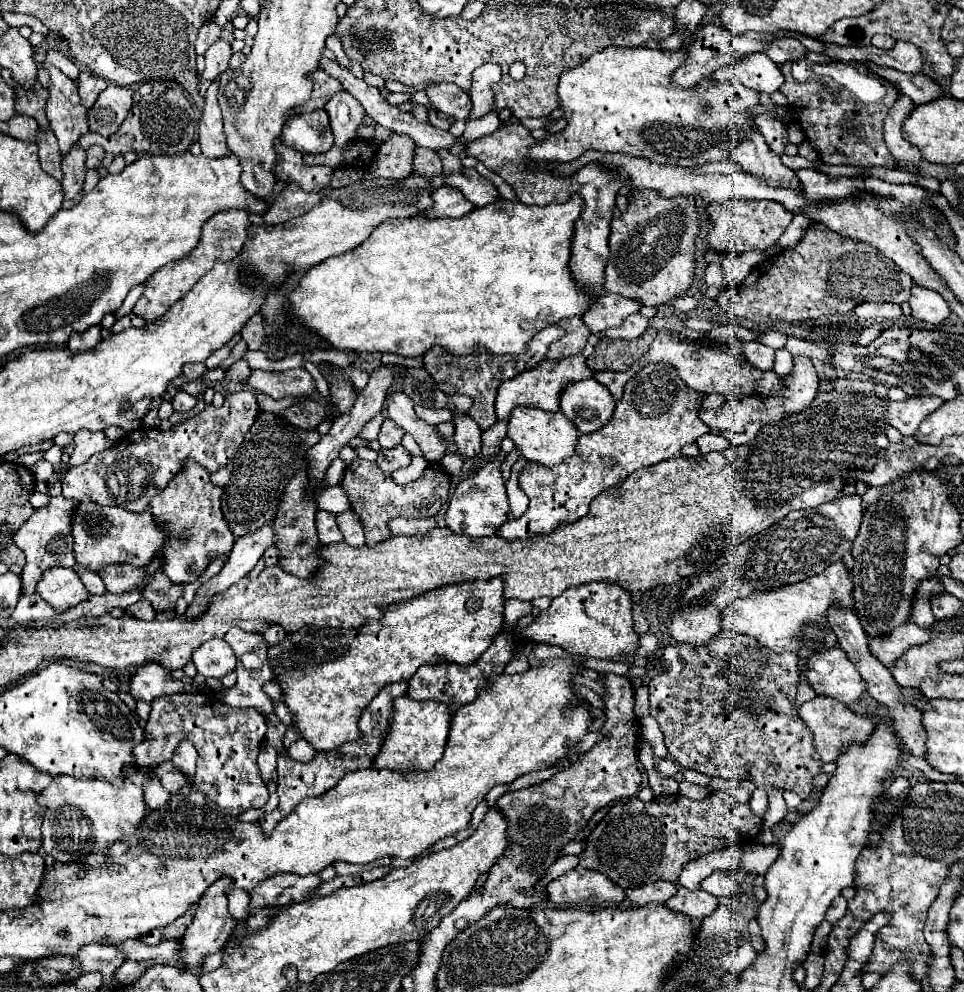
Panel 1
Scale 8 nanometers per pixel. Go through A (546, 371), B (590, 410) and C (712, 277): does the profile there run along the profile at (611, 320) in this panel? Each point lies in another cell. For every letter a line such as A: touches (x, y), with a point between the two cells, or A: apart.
A: apart
B: apart
C: apart

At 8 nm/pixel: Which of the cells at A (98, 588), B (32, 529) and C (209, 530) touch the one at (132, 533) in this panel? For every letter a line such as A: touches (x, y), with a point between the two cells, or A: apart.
A: touches (86, 568)
B: touches (72, 534)
C: touches (158, 525)

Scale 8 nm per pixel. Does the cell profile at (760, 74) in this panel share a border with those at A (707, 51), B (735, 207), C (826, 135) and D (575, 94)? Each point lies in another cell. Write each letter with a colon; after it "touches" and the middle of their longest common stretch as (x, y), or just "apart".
A: touches (736, 62)
B: apart
C: touches (783, 76)
D: touches (737, 81)

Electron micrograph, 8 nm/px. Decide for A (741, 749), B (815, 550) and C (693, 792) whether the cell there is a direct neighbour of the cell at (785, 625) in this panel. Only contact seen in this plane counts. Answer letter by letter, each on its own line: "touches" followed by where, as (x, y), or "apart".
A: touches (760, 644)
B: touches (779, 586)
C: apart

